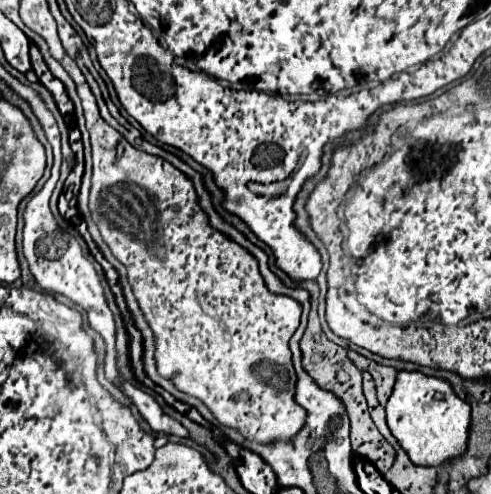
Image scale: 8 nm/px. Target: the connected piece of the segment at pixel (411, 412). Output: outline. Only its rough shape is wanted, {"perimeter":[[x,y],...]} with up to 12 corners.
{"perimeter":[[398,371],[392,435],[416,465],[464,453],[470,407],[446,379]]}

